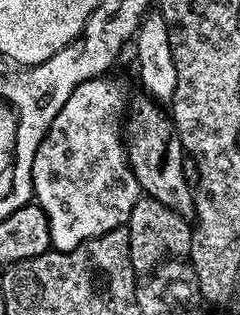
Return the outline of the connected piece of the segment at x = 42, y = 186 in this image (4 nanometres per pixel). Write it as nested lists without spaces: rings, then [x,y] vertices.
[[[93,77],[68,95],[68,103],[52,119],[52,127],[32,159],[33,200],[48,215],[50,244],[60,253],[72,251],[96,235],[123,228],[140,196],[124,144],[128,92],[112,78]]]

